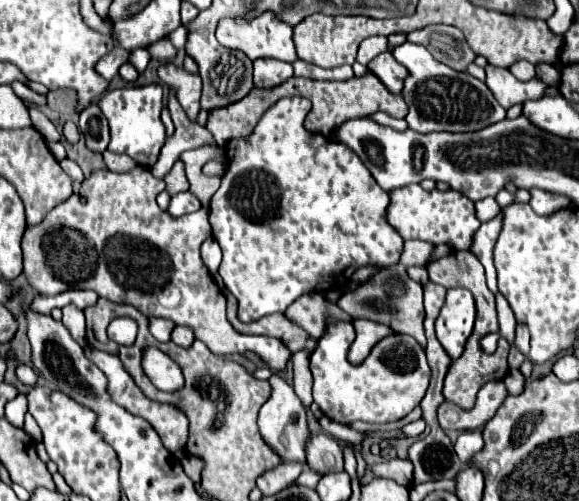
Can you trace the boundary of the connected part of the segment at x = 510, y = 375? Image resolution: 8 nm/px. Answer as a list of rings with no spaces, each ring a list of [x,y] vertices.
[[[509,370],[503,382],[505,382],[509,394],[519,394],[523,390],[523,386],[525,386],[525,376],[519,370]]]

